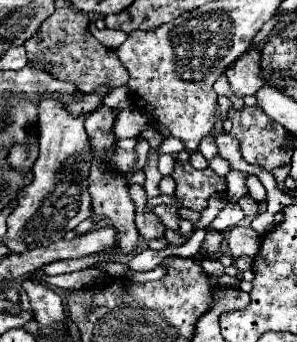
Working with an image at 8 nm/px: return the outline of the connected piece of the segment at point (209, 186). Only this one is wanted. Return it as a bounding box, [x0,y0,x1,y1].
[174,163,226,211]

